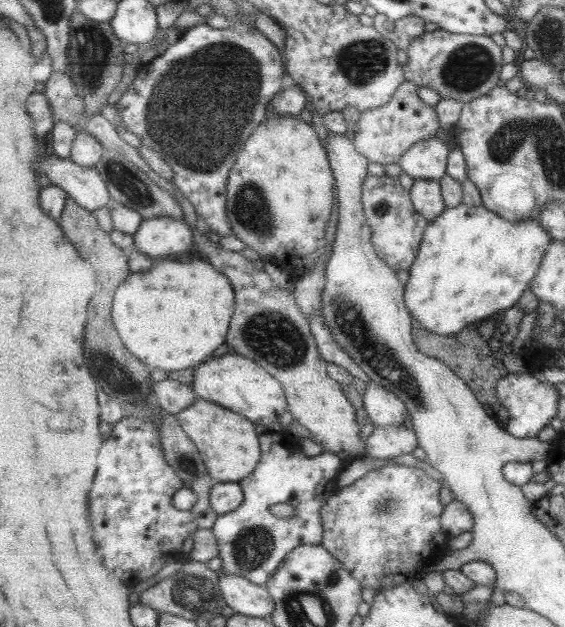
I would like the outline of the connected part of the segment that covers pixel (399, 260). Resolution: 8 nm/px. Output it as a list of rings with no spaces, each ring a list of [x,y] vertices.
[[[366,174],[362,183],[361,205],[367,225],[370,227],[371,243],[382,262],[398,269],[407,270],[413,263],[427,220],[413,207],[410,193],[399,185],[397,177],[382,174],[380,177]]]

